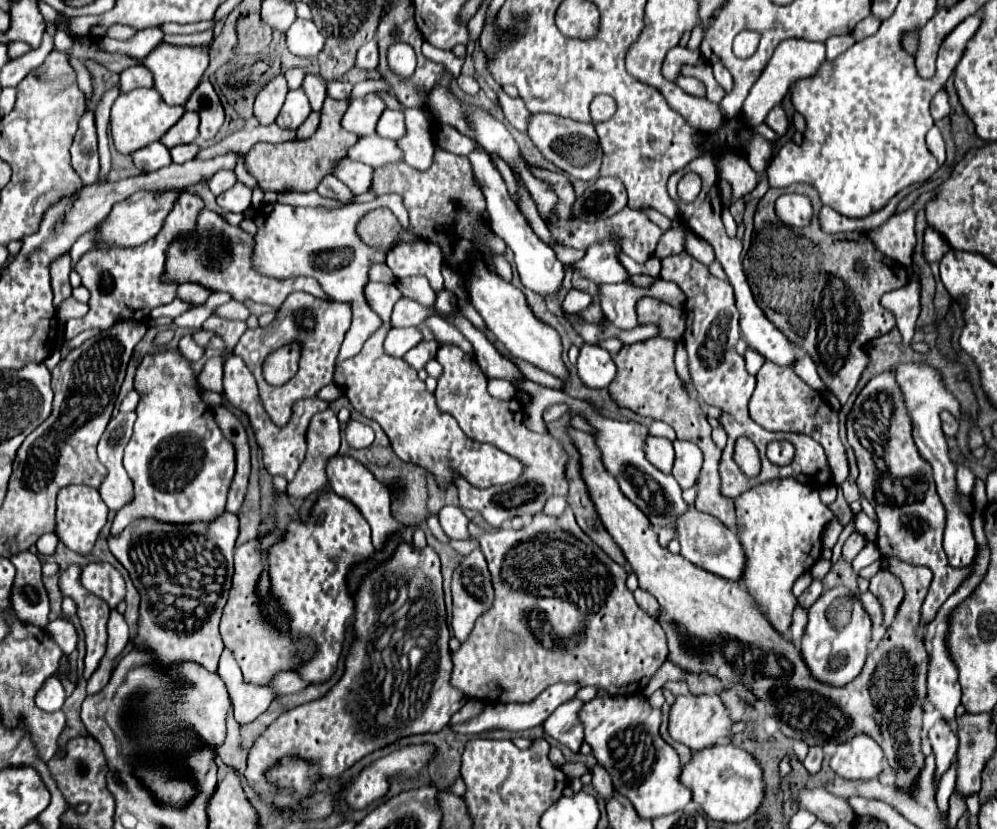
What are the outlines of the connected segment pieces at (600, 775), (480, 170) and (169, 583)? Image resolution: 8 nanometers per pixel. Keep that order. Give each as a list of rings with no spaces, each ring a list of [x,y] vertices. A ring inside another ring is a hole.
[[[595,766],[593,768],[593,788],[607,800],[611,798],[611,794],[615,792],[613,790],[613,784],[611,784],[611,778],[607,774],[607,770],[603,766]]]
[[[477,150],[469,156],[471,164],[473,164],[473,174],[475,178],[483,184],[483,196],[487,200],[487,212],[491,216],[491,230],[505,240],[505,244],[515,252],[515,264],[521,276],[521,282],[531,288],[533,292],[541,294],[541,296],[551,296],[559,290],[559,280],[563,278],[563,264],[557,260],[555,252],[543,244],[539,240],[539,236],[531,230],[531,226],[527,224],[527,220],[523,218],[523,214],[517,210],[517,206],[513,204],[513,200],[509,198],[507,186],[499,174],[499,170],[495,168],[495,164],[491,162],[491,158],[487,156],[485,150]]]
[[[225,512],[215,522],[187,526],[161,524],[149,518],[135,520],[119,536],[109,536],[113,556],[127,568],[139,596],[139,630],[135,648],[155,650],[155,664],[169,676],[179,676],[177,664],[191,660],[217,672],[223,640],[219,620],[227,604],[233,578],[233,550],[239,518]]]

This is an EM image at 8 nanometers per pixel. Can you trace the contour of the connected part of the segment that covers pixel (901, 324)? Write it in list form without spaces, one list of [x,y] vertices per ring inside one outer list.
[[[911,276],[911,280],[907,282],[907,286],[903,286],[903,288],[899,288],[899,290],[893,290],[893,292],[887,292],[883,298],[881,298],[881,304],[885,306],[885,308],[889,308],[893,314],[895,314],[895,318],[897,318],[897,328],[899,328],[899,332],[903,334],[903,343],[910,344],[912,348],[921,348],[920,344],[926,343],[916,343],[911,344],[911,340],[913,338],[913,332],[915,332],[915,320],[917,320],[917,316],[919,316],[919,312],[921,312],[921,302],[919,302],[919,280],[917,280],[917,276]]]

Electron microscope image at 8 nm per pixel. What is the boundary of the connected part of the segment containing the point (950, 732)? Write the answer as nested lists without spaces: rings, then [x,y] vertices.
[[[939,718],[929,730],[929,740],[937,756],[937,778],[941,778],[941,774],[951,766],[951,760],[957,754],[957,744],[959,744],[957,732],[953,724],[943,722],[943,718]]]

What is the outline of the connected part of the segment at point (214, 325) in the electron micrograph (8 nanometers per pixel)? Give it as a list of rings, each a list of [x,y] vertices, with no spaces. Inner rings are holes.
[[[211,316],[203,322],[203,328],[217,332],[219,338],[229,342],[229,350],[233,350],[233,346],[239,342],[241,334],[245,332],[245,322],[227,320],[227,318],[221,318],[221,316]]]

